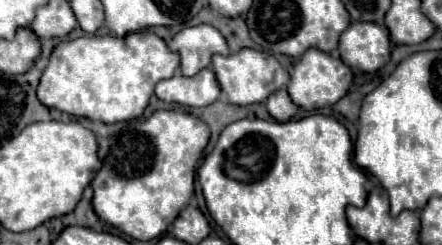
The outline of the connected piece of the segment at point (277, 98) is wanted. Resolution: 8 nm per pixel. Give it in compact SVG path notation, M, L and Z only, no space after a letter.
M281 88L281 90L277 90L277 92L273 92L269 96L267 110L277 122L287 122L287 120L291 120L297 114L297 106L293 104L293 100L289 98L285 88Z

